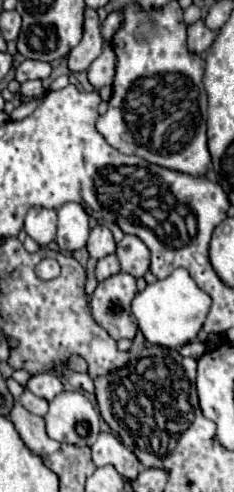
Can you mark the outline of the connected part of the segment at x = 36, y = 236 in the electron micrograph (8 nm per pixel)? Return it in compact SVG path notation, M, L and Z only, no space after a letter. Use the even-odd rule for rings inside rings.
M31 208L25 218L25 232L41 246L47 246L55 240L57 214L47 208Z

